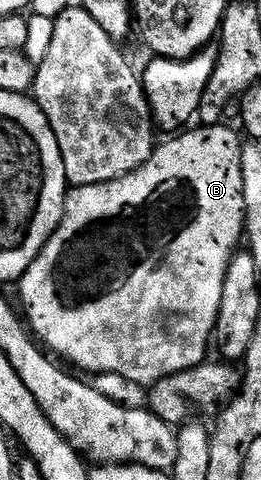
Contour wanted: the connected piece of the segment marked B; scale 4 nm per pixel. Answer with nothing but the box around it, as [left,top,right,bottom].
[18,123,244,387]

